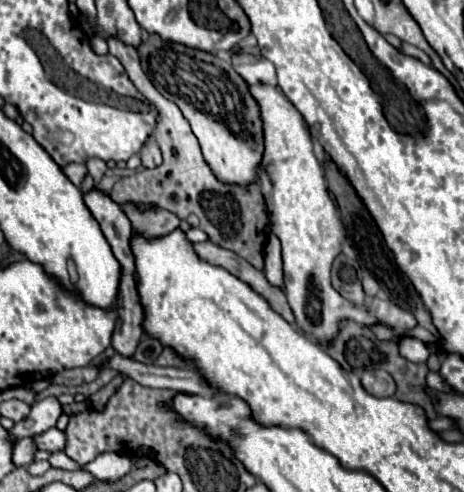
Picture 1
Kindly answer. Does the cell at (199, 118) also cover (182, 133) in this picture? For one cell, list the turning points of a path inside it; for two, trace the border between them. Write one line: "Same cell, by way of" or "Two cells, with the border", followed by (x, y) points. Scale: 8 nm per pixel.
Two cells, with the border (164, 97), (174, 102), (190, 123), (192, 132), (194, 132), (198, 139), (204, 160), (208, 164)

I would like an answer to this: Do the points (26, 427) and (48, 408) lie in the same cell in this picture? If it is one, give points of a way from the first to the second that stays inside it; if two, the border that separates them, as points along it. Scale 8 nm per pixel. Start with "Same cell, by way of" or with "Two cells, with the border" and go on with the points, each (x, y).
Same cell, by way of (35, 428)

